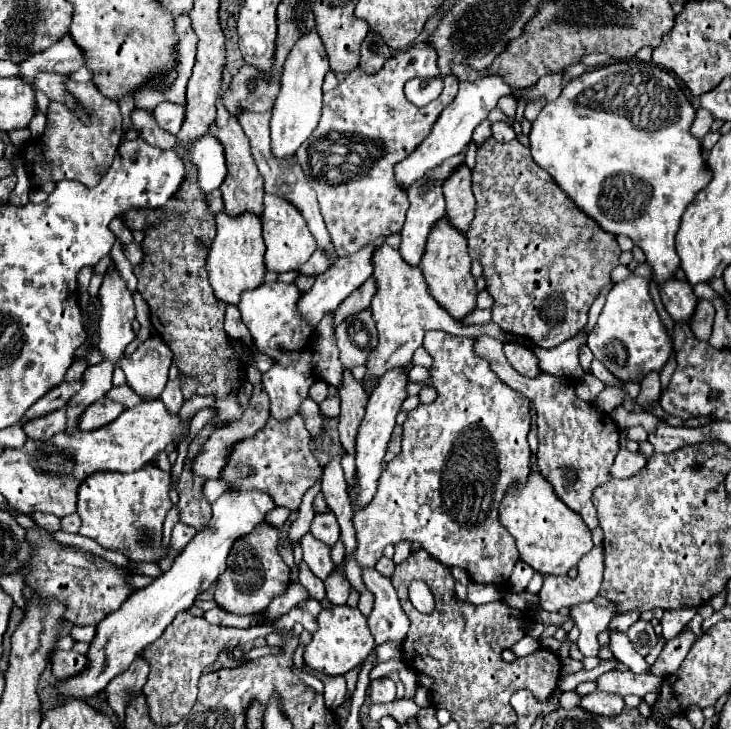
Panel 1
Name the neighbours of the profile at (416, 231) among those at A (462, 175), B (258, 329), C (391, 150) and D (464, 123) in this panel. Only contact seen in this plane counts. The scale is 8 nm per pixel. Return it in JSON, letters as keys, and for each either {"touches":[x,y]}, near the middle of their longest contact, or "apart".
{"A":{"touches":[443,192]},"B":"apart","C":{"touches":[407,210]},"D":{"touches":[438,165]}}

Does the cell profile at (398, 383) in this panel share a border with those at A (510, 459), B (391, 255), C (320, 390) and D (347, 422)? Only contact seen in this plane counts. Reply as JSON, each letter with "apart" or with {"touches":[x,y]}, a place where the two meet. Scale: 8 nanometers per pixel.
{"A":{"touches":[374,493]},"B":{"touches":[392,367]},"C":"apart","D":{"touches":[360,424]}}

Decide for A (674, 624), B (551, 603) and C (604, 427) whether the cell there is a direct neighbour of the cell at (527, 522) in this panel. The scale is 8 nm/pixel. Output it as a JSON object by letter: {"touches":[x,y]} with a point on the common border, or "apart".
{"A":"apart","B":{"touches":[555,574]},"C":{"touches":[563,502]}}

